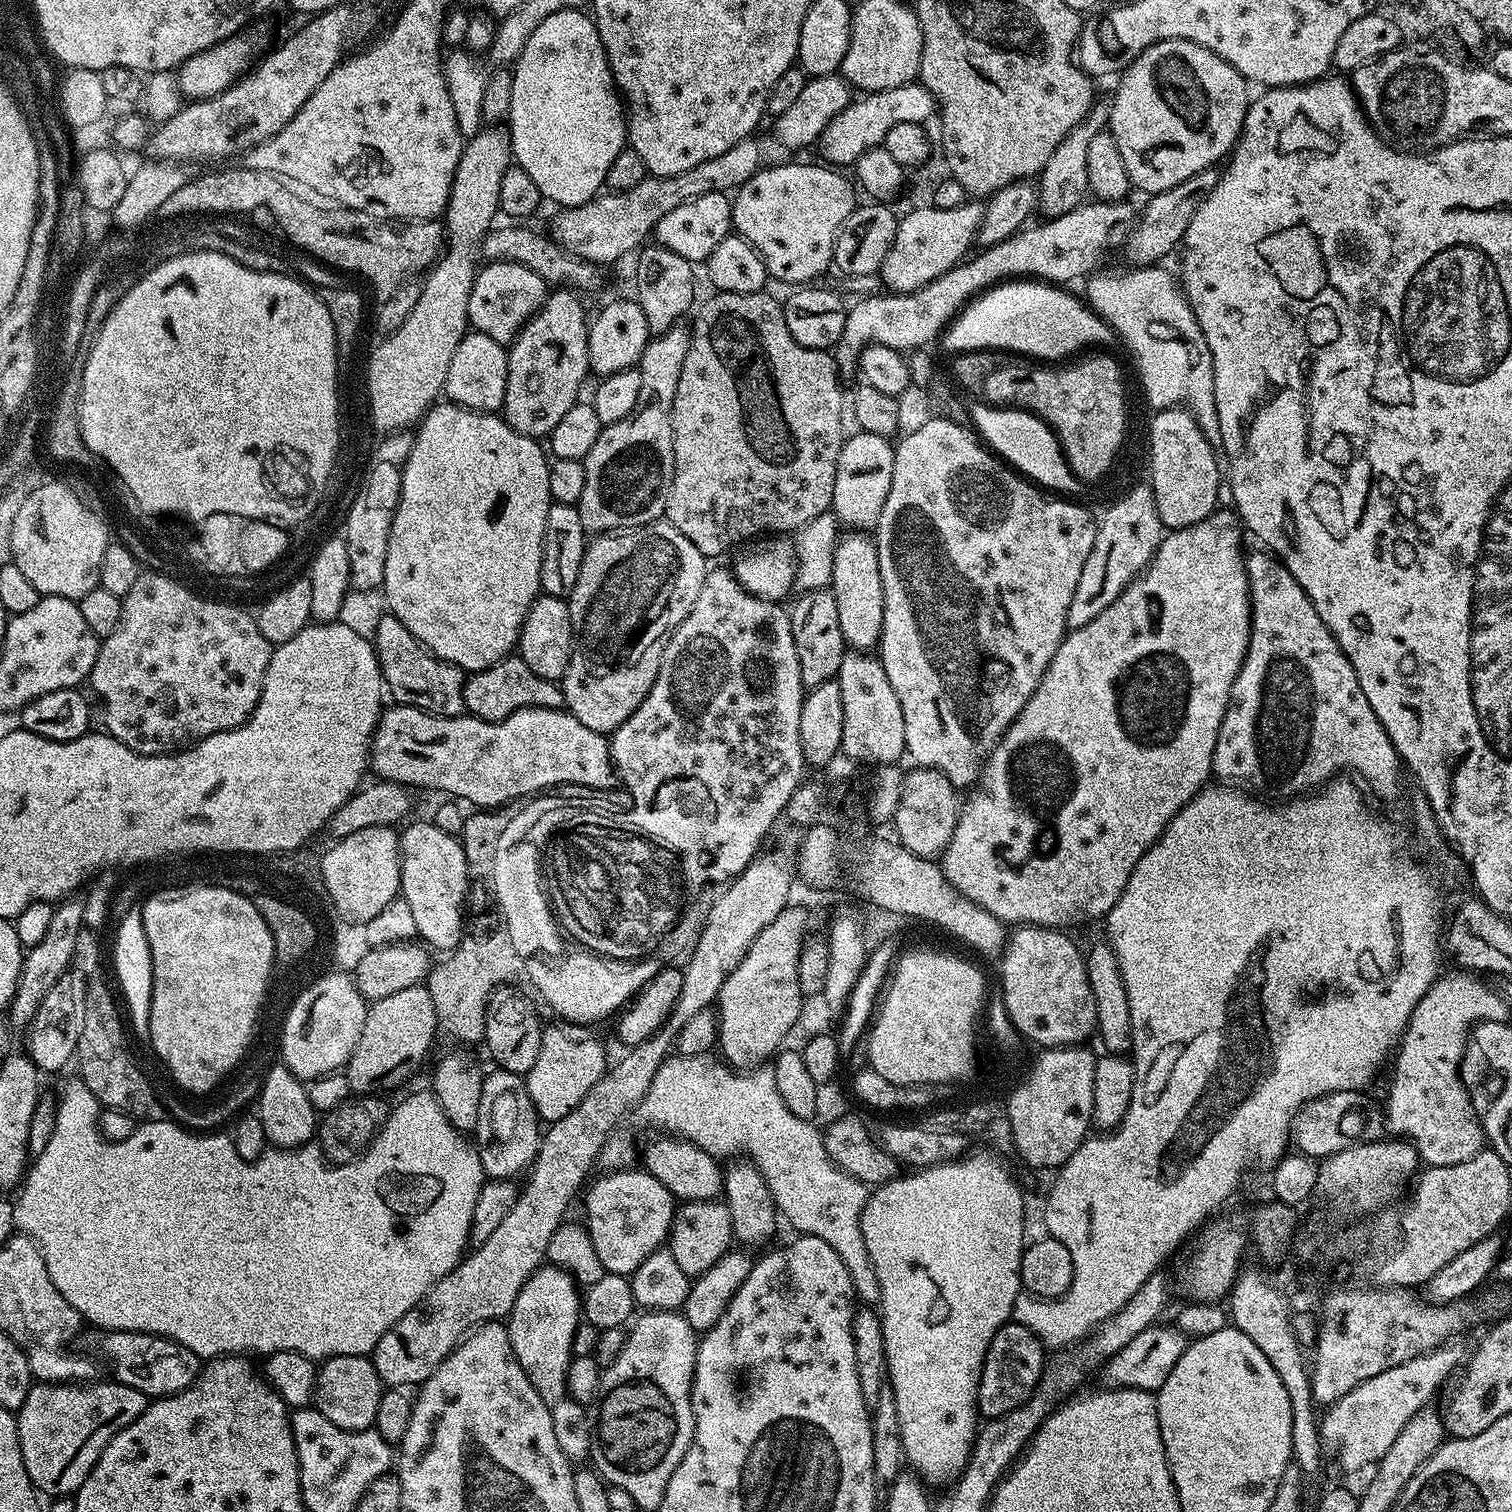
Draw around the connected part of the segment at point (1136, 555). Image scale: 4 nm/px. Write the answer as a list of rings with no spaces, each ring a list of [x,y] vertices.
[[[1147,483],[1130,489],[1128,496],[1110,505],[1104,517],[1099,517],[1090,558],[1086,558],[1086,566],[1082,566],[1078,584],[1068,603],[1067,627],[1072,630],[1081,628],[1109,608],[1125,586],[1144,571],[1161,539],[1162,525]]]

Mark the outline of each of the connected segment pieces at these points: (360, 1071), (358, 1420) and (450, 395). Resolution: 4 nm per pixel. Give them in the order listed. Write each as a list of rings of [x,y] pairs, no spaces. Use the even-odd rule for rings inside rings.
[[[415,984],[398,994],[390,994],[390,998],[371,1001],[366,1014],[366,1026],[362,1026],[362,1038],[358,1038],[358,1046],[354,1046],[354,1054],[346,1065],[346,1075],[353,1093],[356,1096],[375,1096],[388,1094],[391,1088],[404,1084],[416,1072],[416,1067],[424,1060],[424,1055],[432,1048],[432,1039],[438,1036],[438,1021],[435,1004],[431,1000],[427,987]]]
[[[331,1356],[316,1374],[314,1407],[346,1432],[366,1432],[376,1423],[382,1381],[368,1356]]]
[[[471,334],[453,347],[446,363],[443,365],[444,392],[442,400],[449,409],[461,412],[465,416],[477,418],[495,417],[498,406],[502,406],[502,398],[506,394],[509,381],[509,353],[502,351],[490,338],[479,334]]]

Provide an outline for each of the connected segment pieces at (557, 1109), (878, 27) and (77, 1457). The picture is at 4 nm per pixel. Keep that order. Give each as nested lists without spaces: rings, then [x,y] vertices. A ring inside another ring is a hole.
[[[545,1027],[540,1033],[538,1058],[534,1058],[534,1066],[530,1066],[524,1076],[524,1085],[537,1117],[544,1122],[566,1118],[566,1114],[570,1114],[570,1110],[574,1110],[604,1077],[609,1064],[610,1059],[598,1041],[579,1040],[564,1028]]]
[[[865,3],[853,15],[850,46],[846,46],[846,54],[842,54],[842,58],[836,63],[835,79],[840,79],[841,84],[848,86],[855,94],[868,94],[875,89],[912,82],[916,78],[916,34],[913,25],[903,24],[904,20],[895,11],[889,10],[883,3],[880,4]]]
[[[36,1382],[33,1383],[32,1389],[26,1394],[26,1402],[22,1402],[22,1406],[18,1410],[16,1416],[16,1429],[18,1430],[18,1438],[20,1439],[20,1449],[22,1450],[22,1462],[26,1466],[26,1474],[30,1478],[32,1487],[37,1493],[48,1495],[48,1498],[68,1498],[77,1492],[82,1486],[82,1482],[86,1482],[86,1478],[90,1474],[90,1470],[94,1470],[94,1466],[98,1462],[98,1458],[102,1454],[102,1450],[106,1450],[106,1446],[110,1442],[110,1438],[114,1434],[118,1434],[127,1424],[133,1424],[138,1417],[144,1413],[148,1407],[149,1397],[142,1395],[138,1390],[134,1390],[130,1386],[119,1382],[111,1382],[112,1384],[80,1384],[84,1382]]]

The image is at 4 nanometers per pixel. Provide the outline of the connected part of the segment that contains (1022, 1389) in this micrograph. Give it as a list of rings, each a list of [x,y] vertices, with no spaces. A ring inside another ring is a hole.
[[[1015,1322],[1002,1325],[990,1342],[990,1350],[982,1366],[976,1403],[979,1415],[994,1420],[1027,1405],[1032,1398],[1032,1392],[1040,1382],[1044,1355],[1046,1356],[1044,1345],[1026,1326]]]

